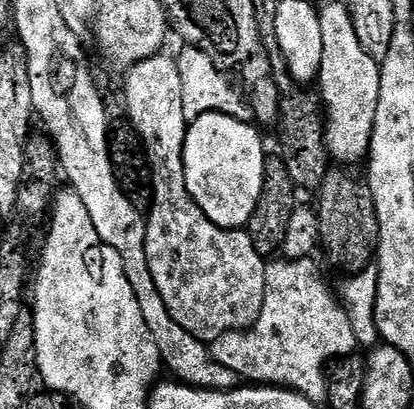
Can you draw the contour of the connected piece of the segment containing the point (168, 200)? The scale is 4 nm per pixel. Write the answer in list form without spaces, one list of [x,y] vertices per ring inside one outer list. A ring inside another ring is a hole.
[[[159,52],[133,63],[125,73],[126,110],[130,113],[128,122],[138,133],[146,162],[150,165],[152,197],[145,215],[148,268],[152,272],[152,280],[156,280],[156,288],[160,288],[160,296],[164,296],[164,304],[168,304],[168,312],[172,312],[172,320],[176,320],[180,328],[192,332],[192,336],[209,344],[232,330],[245,330],[253,325],[264,304],[267,263],[263,255],[256,252],[245,229],[225,230],[212,224],[188,192],[182,159],[188,120],[184,116],[182,77],[177,61],[171,55],[169,58],[166,52]]]

